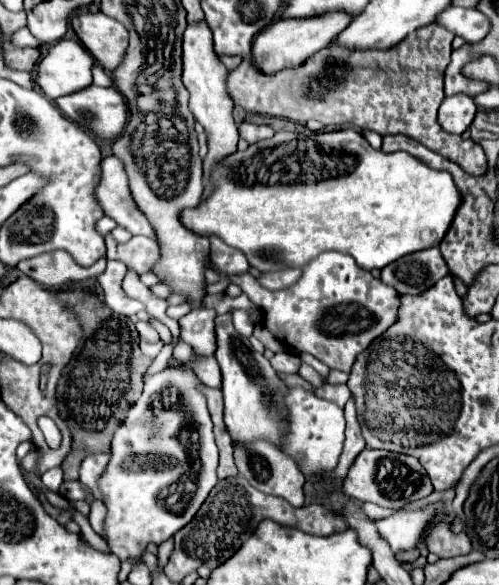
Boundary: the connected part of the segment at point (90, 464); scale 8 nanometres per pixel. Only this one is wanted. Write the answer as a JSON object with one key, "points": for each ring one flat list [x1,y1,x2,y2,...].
{"points":[[90,455,80,465,80,483,84,483,96,499,102,499,102,493,98,489,98,479,104,475,108,461,110,461,108,455]]}

